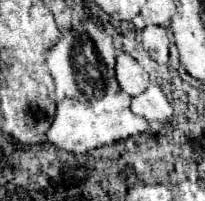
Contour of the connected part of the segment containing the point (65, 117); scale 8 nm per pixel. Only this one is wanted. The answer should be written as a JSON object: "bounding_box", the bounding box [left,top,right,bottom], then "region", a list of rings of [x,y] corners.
{"bounding_box":[46,21,150,153],"region":[[[92,21],[76,23],[48,51],[46,63],[56,85],[56,117],[50,125],[50,143],[70,153],[88,153],[102,145],[142,135],[150,121],[130,111],[130,97],[120,91],[114,75],[112,37]]]}

